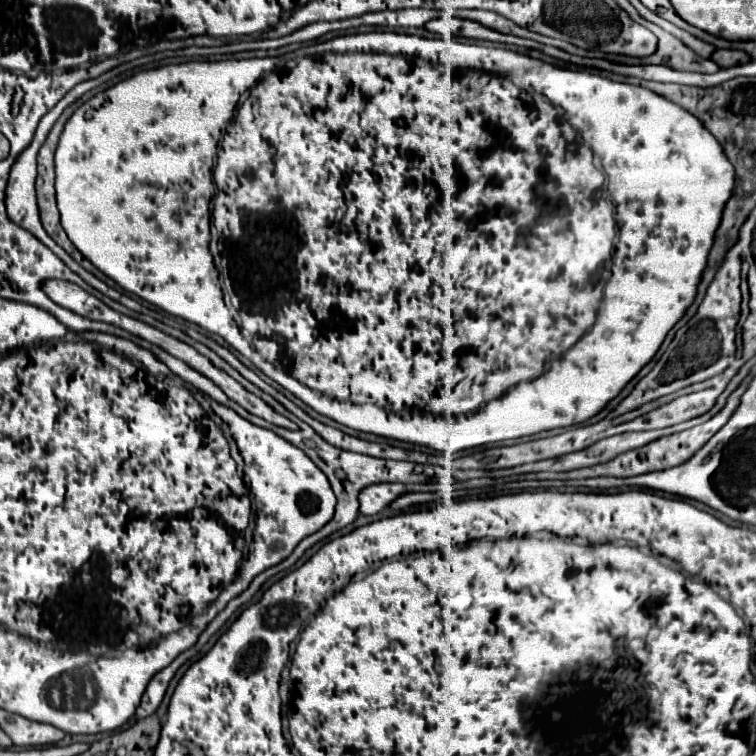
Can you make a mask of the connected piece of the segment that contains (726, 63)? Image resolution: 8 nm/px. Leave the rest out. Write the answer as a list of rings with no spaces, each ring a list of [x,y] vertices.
[[[714,50],[710,60],[714,60],[720,68],[730,68],[730,66],[750,62],[750,56],[746,52],[742,52],[742,50]]]

